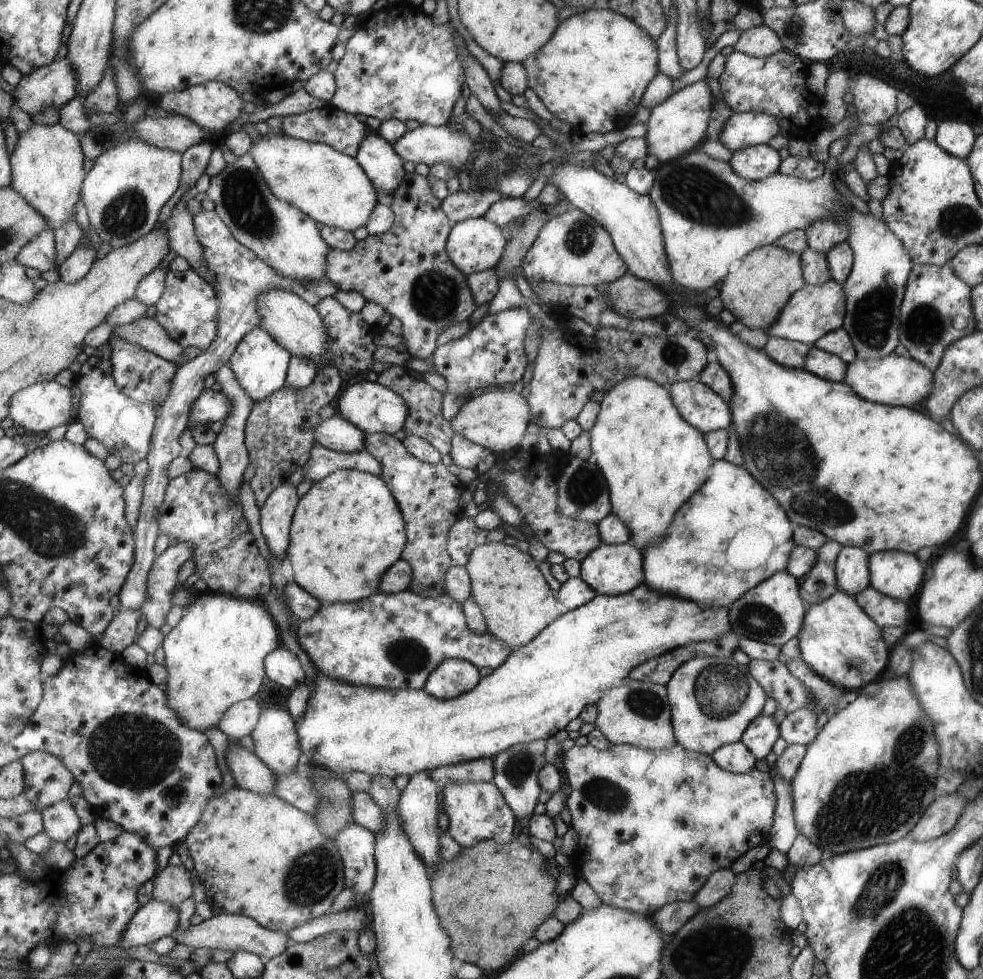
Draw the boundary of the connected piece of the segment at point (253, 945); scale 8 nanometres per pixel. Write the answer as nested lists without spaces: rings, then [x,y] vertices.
[[[221,913],[210,919],[201,921],[198,925],[191,925],[186,931],[181,932],[177,928],[172,934],[178,943],[198,948],[220,948],[221,950],[230,950],[233,953],[237,951],[249,951],[250,953],[259,955],[265,960],[275,958],[277,955],[283,954],[290,946],[291,940],[285,931],[274,931],[263,926],[258,920],[245,915],[236,915],[229,913]]]

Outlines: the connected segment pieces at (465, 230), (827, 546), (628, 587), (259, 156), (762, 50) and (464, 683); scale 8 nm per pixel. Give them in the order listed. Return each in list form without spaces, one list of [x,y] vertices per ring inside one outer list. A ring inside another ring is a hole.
[[[471,217],[454,225],[446,247],[451,260],[470,277],[472,274],[494,269],[504,257],[508,240],[498,224],[483,217]]]
[[[826,540],[815,552],[814,565],[801,577],[799,583],[800,597],[807,607],[824,601],[836,592],[836,557],[842,545],[835,541]]]
[[[633,540],[618,545],[607,545],[604,542],[582,562],[580,577],[588,582],[598,595],[620,595],[631,592],[646,582],[644,553]]]
[[[274,134],[261,136],[249,152],[277,198],[294,204],[324,225],[357,230],[366,226],[378,205],[376,186],[357,157],[336,151],[328,144]]]
[[[763,24],[744,31],[732,47],[734,51],[757,58],[767,58],[782,48],[776,31]]]
[[[447,659],[431,673],[424,689],[443,700],[460,697],[481,682],[479,669],[463,659]]]

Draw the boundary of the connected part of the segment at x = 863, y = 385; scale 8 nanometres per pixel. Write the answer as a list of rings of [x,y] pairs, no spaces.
[[[890,354],[879,359],[857,359],[847,364],[843,380],[857,396],[871,403],[892,407],[911,407],[932,392],[933,374],[915,359]]]

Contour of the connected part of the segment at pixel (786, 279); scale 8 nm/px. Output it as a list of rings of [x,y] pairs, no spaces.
[[[773,243],[750,250],[733,271],[723,279],[720,299],[725,309],[747,328],[768,329],[769,325],[779,316],[780,310],[796,290],[803,285],[804,275],[801,254],[785,250]]]

